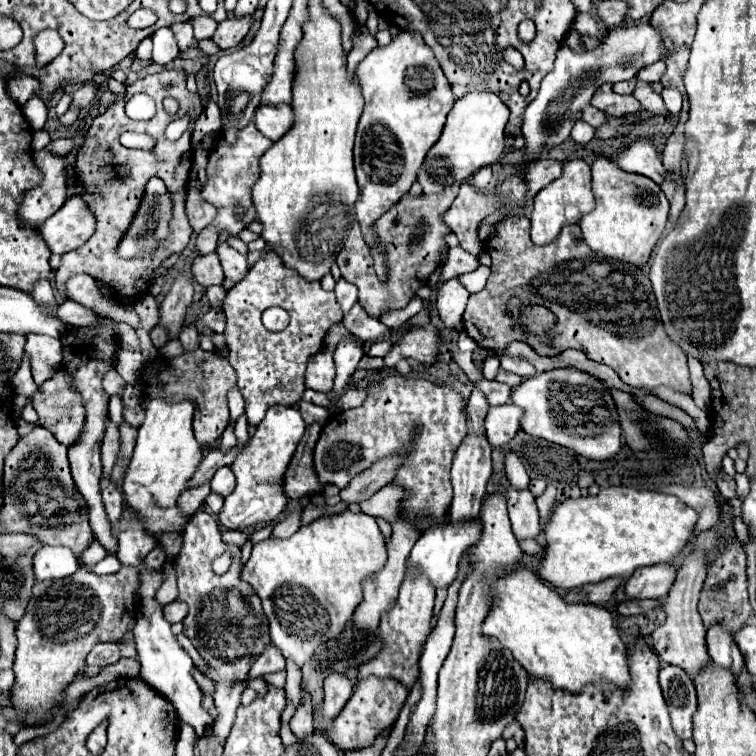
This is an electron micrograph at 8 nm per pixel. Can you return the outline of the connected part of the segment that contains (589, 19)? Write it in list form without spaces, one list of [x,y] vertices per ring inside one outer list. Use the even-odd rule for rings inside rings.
[[[580,12],[574,20],[574,30],[580,34],[588,34],[594,38],[604,38],[604,32],[600,30],[600,20],[590,12]]]

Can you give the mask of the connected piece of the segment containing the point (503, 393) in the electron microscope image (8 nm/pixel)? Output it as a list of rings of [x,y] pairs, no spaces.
[[[482,378],[482,382],[478,384],[478,388],[486,394],[490,406],[500,406],[500,404],[512,402],[512,388],[508,384],[500,384],[496,380],[490,382],[490,380]]]

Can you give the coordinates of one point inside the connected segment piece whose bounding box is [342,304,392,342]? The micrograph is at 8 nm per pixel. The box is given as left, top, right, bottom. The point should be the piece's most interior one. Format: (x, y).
(368, 329)

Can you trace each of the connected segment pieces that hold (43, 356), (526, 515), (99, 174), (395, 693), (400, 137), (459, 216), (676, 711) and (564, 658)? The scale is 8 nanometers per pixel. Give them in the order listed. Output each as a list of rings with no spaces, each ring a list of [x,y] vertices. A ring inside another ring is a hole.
[[[30,334],[26,338],[26,354],[30,356],[32,378],[38,386],[42,386],[42,382],[46,382],[48,378],[52,378],[52,374],[58,372],[62,360],[62,342],[40,334]]]
[[[504,482],[504,486],[508,486],[508,512],[510,512],[510,522],[512,522],[512,532],[518,540],[524,538],[536,538],[542,528],[540,528],[540,518],[538,518],[538,510],[536,510],[536,502],[530,490],[516,490],[512,488],[508,482]]]
[[[162,70],[160,74],[146,74],[142,78],[138,78],[136,82],[128,84],[126,88],[128,94],[148,94],[150,98],[154,98],[156,102],[156,116],[152,120],[146,120],[146,122],[136,122],[136,120],[130,120],[124,112],[124,104],[126,100],[122,102],[116,102],[112,104],[104,114],[98,114],[94,120],[92,120],[92,126],[88,128],[86,136],[84,136],[84,142],[82,146],[78,148],[76,152],[76,160],[74,160],[74,172],[76,172],[76,186],[74,186],[74,194],[80,196],[88,208],[92,210],[92,214],[96,216],[96,232],[94,236],[88,238],[86,244],[82,244],[80,248],[72,250],[72,252],[66,252],[60,260],[60,268],[56,270],[56,288],[60,290],[60,294],[66,298],[64,294],[64,282],[74,274],[74,272],[84,272],[84,274],[90,274],[94,278],[100,278],[104,280],[120,300],[138,300],[142,298],[146,292],[148,292],[148,286],[150,286],[150,278],[152,278],[152,270],[164,260],[164,258],[158,258],[156,252],[154,252],[154,258],[144,258],[144,260],[122,260],[116,256],[116,246],[118,246],[118,240],[124,236],[128,224],[132,222],[132,216],[140,204],[140,198],[144,194],[144,186],[148,182],[148,178],[152,176],[160,176],[168,190],[172,192],[172,202],[174,202],[174,218],[170,222],[170,230],[174,234],[174,252],[180,252],[186,248],[190,236],[192,236],[192,230],[190,230],[190,224],[188,224],[188,218],[184,214],[184,200],[186,200],[186,184],[188,184],[188,174],[190,174],[190,168],[192,168],[192,132],[194,132],[194,122],[196,118],[202,114],[204,110],[204,104],[202,104],[202,98],[198,94],[192,94],[188,88],[186,88],[186,76],[182,70]],[[162,84],[170,84],[172,86],[172,98],[178,100],[180,104],[180,110],[170,116],[164,106],[162,106],[162,100],[164,100],[164,90],[162,90]],[[188,106],[194,106],[194,114],[190,118],[190,126],[188,130],[174,142],[162,138],[164,136],[164,128],[180,118],[182,114],[186,114]],[[122,132],[144,132],[152,138],[156,138],[156,146],[154,150],[134,150],[134,148],[124,148],[118,138]]]
[[[370,676],[368,680],[360,680],[352,698],[340,712],[340,716],[336,720],[332,720],[332,724],[328,726],[330,740],[340,750],[362,748],[362,746],[372,744],[372,740],[378,734],[382,734],[388,726],[392,726],[396,722],[406,696],[408,696],[408,690],[396,680],[388,680],[388,678],[384,680],[384,678],[376,678],[376,676]]]
[[[400,32],[388,46],[374,48],[356,68],[356,82],[362,88],[364,98],[364,114],[358,124],[356,132],[356,144],[354,144],[354,168],[356,178],[360,186],[360,198],[354,204],[356,220],[360,222],[361,230],[369,246],[372,246],[372,256],[376,260],[378,276],[384,274],[384,251],[380,248],[380,242],[373,230],[376,218],[380,218],[384,212],[390,210],[404,194],[408,194],[410,186],[416,182],[418,170],[426,158],[426,152],[436,144],[440,138],[442,126],[446,122],[446,114],[450,112],[454,104],[454,94],[450,90],[450,84],[446,76],[442,74],[432,50],[424,44],[422,36]]]
[[[464,182],[460,186],[456,200],[444,214],[444,222],[458,236],[460,246],[474,256],[478,256],[482,252],[482,244],[478,240],[476,230],[478,230],[480,222],[488,214],[492,214],[492,210],[496,210],[496,200],[492,200],[492,196],[488,192],[490,190],[480,192],[478,188]]]
[[[678,666],[660,668],[660,688],[670,708],[672,728],[678,738],[692,738],[692,716],[696,712],[696,690],[688,674]]]
[[[526,568],[510,570],[494,586],[496,602],[482,630],[498,638],[530,676],[548,680],[552,688],[572,694],[582,692],[588,684],[614,684],[622,690],[630,686],[626,644],[606,608],[594,604],[566,604]]]

